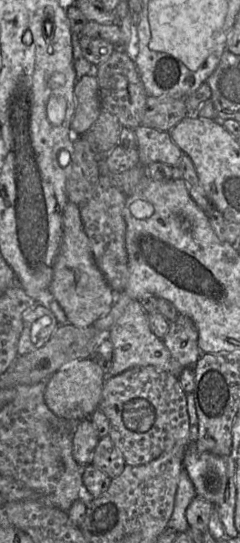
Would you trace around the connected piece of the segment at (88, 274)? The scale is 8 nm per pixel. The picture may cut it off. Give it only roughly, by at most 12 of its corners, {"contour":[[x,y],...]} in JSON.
{"contour":[[67,201],[48,288],[86,328],[116,293],[96,265],[79,206]]}

